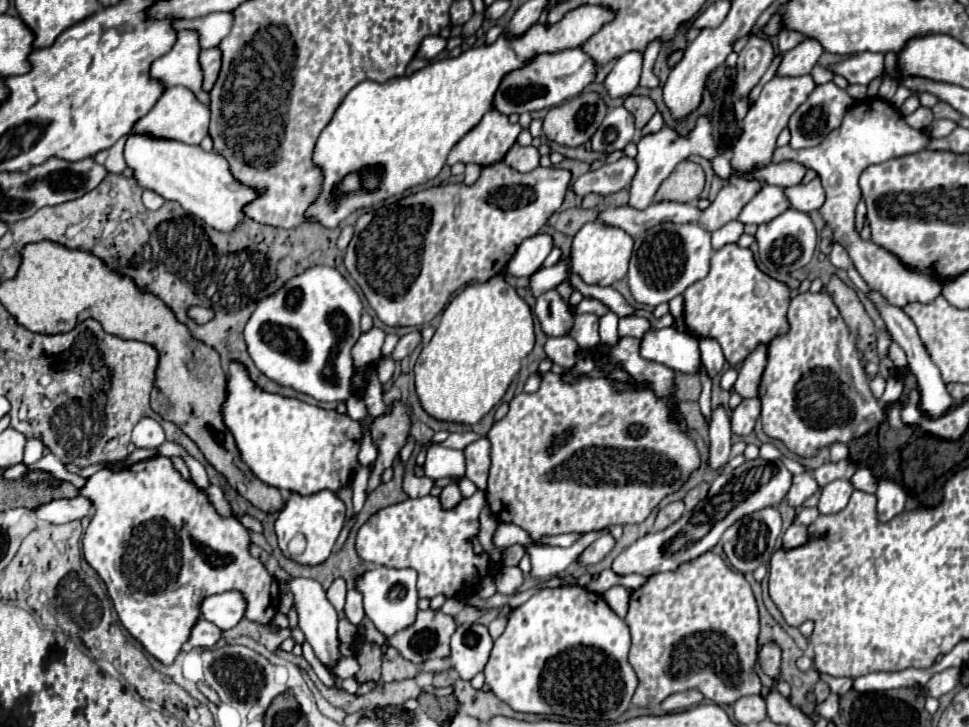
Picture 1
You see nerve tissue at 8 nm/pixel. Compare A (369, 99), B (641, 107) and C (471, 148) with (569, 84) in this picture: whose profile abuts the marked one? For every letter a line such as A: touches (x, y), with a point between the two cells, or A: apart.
A: touches (527, 65)
B: apart
C: touches (502, 113)

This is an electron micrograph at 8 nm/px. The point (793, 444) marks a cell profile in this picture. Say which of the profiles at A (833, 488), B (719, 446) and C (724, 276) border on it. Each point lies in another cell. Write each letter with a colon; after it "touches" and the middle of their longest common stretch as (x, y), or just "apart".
A: apart
B: apart
C: touches (786, 323)

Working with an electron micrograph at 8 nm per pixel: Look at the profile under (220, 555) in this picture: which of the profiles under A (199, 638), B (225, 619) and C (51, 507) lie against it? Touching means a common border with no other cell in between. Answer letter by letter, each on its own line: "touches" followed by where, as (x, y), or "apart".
A: touches (193, 628)
B: touches (221, 593)
C: touches (87, 497)

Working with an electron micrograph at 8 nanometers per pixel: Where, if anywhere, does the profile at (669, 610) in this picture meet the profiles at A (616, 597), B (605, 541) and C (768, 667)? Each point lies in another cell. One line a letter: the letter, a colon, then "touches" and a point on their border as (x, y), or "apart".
A: touches (628, 604)
B: apart
C: touches (756, 655)

